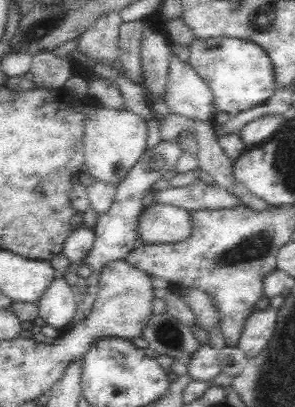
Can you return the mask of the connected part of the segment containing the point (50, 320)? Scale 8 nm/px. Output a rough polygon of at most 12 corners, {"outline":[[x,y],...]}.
{"outline":[[66,276],[54,277],[38,312],[56,330],[71,325],[75,298]]}

